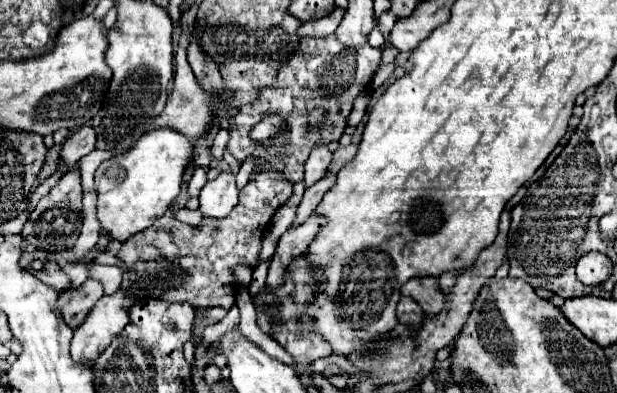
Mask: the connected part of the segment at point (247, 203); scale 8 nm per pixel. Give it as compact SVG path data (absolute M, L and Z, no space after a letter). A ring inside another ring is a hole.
M259 173L255 181L247 183L247 187L239 191L239 203L225 219L205 217L201 227L189 227L187 223L173 219L173 215L167 211L151 227L129 237L117 253L117 257L127 263L121 289L115 295L103 295L95 303L85 323L75 329L71 341L73 359L89 361L89 365L93 365L113 337L123 331L129 321L129 309L137 301L153 297L165 301L189 301L195 309L229 309L235 303L231 289L237 283L231 267L239 263L255 267L259 263L261 239L269 227L269 221L291 195L293 185L289 181L277 179L273 173Z

